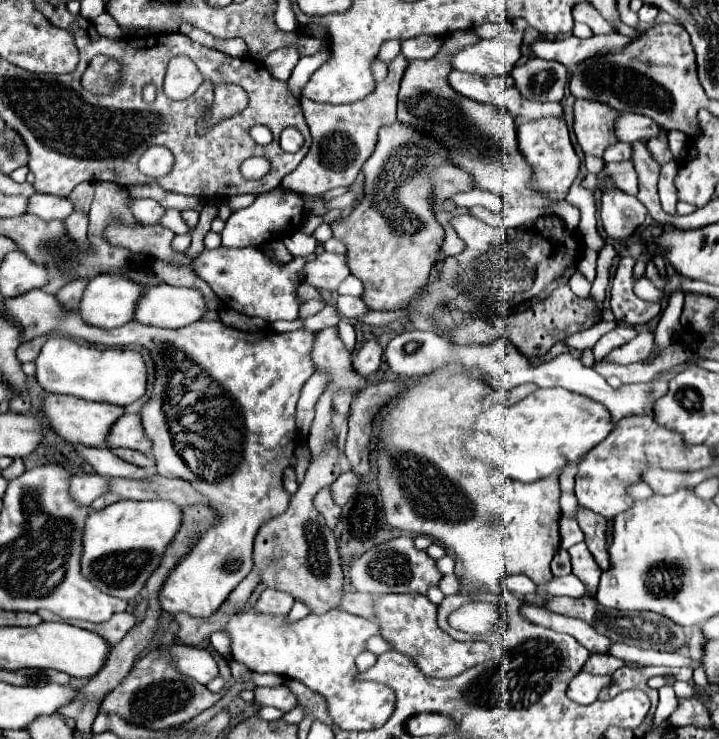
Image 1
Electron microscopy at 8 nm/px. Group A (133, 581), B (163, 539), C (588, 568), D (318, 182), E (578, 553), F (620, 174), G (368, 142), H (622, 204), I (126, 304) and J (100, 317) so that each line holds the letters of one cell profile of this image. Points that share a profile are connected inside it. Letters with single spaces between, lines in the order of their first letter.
A B
C E
D G
F
H
I J

